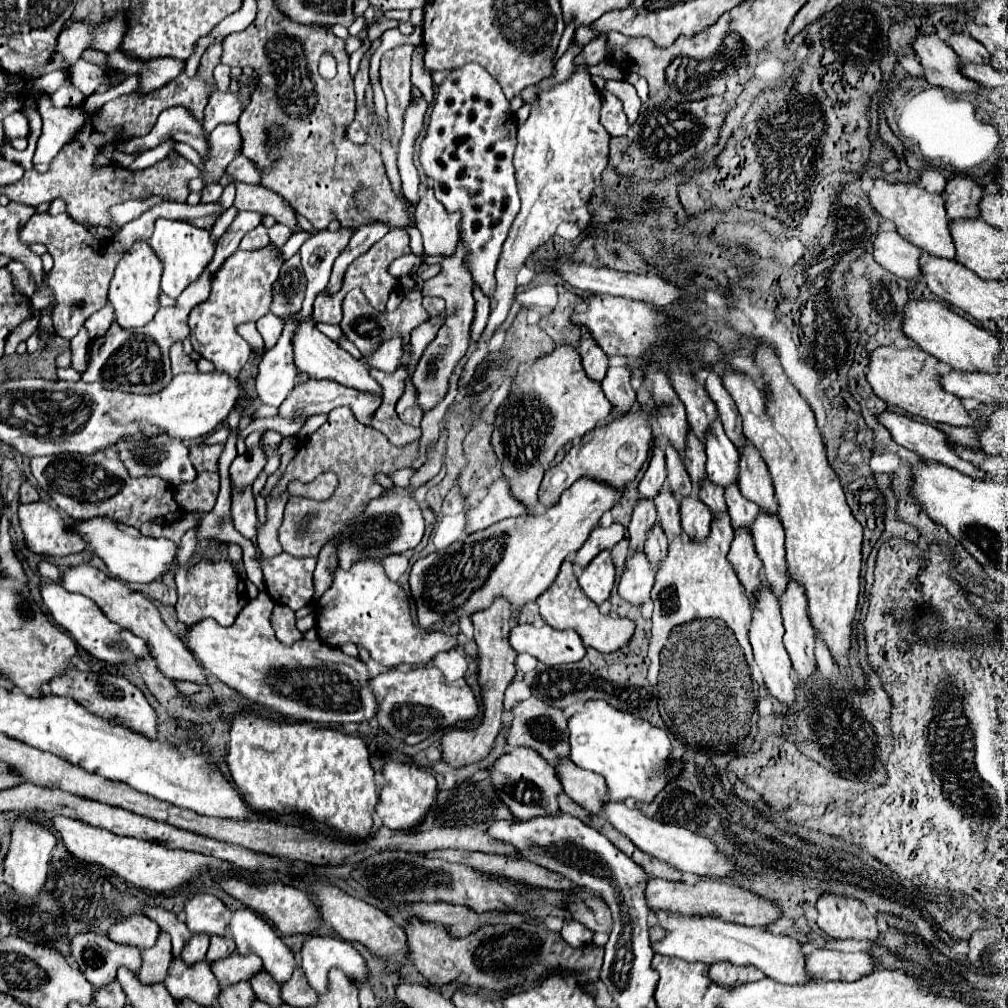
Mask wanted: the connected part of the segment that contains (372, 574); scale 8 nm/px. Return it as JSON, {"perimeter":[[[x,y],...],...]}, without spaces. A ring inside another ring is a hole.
{"perimeter":[[[357,560],[349,570],[337,566],[333,570],[333,584],[317,600],[315,620],[319,638],[325,644],[337,648],[345,642],[361,644],[369,650],[371,658],[389,668],[397,668],[399,664],[427,666],[439,652],[457,648],[457,638],[451,634],[421,630],[413,624],[405,590],[387,578],[377,560]]]}

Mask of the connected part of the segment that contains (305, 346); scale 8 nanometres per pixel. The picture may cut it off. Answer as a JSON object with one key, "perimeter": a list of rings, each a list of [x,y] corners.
{"perimeter":[[[307,320],[301,326],[301,332],[297,332],[297,336],[293,338],[293,350],[295,350],[295,364],[301,372],[307,372],[309,376],[313,376],[317,380],[335,380],[335,382],[349,386],[349,388],[381,394],[381,386],[369,376],[369,370],[359,360],[349,356],[345,350],[337,348],[337,342],[333,342],[331,338],[321,334],[315,328],[313,320]]]}

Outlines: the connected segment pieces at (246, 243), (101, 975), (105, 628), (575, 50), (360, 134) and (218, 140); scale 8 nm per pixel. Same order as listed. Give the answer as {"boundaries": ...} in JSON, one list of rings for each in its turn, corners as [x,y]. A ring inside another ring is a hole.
{"boundaries":[[[[255,228],[251,232],[247,232],[241,240],[241,250],[261,250],[269,244],[269,236],[267,236],[267,228]]],[[[93,932],[75,934],[71,938],[71,956],[95,988],[113,982],[119,966],[137,972],[141,964],[141,954],[135,946],[117,944],[107,936]]],[[[43,582],[41,586],[41,596],[43,596],[43,604],[49,610],[51,618],[61,628],[65,628],[77,640],[77,644],[83,650],[87,650],[93,658],[109,662],[109,664],[125,664],[131,658],[139,660],[139,658],[149,656],[149,648],[145,640],[139,636],[133,636],[133,632],[121,628],[119,624],[113,624],[93,600],[81,594],[71,594],[61,584],[47,584],[47,582]]],[[[573,39],[569,50],[559,58],[559,62],[557,62],[557,76],[551,76],[549,80],[543,80],[541,84],[537,84],[537,90],[539,90],[539,92],[551,88],[553,84],[557,84],[557,82],[561,82],[561,80],[567,80],[567,76],[573,74],[573,60],[575,60],[575,56],[584,48],[584,46],[578,47],[575,45],[575,40]]],[[[353,120],[353,122],[347,126],[345,136],[347,136],[347,140],[351,140],[353,144],[365,144],[365,140],[367,140],[367,132],[361,128],[361,124],[359,124],[357,120]]],[[[219,124],[209,134],[209,156],[203,158],[205,184],[217,184],[217,180],[225,174],[229,162],[233,162],[241,154],[241,132],[237,124]]]]}

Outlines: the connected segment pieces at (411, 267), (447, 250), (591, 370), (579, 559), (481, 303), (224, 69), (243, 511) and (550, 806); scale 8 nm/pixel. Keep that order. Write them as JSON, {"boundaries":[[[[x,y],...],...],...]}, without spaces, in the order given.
{"boundaries":[[[[412,253],[402,256],[391,263],[389,273],[399,278],[404,292],[407,292],[407,276],[417,274],[416,271],[421,263],[421,260]]],[[[433,190],[425,192],[415,210],[417,228],[423,236],[423,246],[427,256],[449,258],[457,248],[457,214],[445,212],[445,206],[435,200]]],[[[587,334],[581,338],[581,344],[579,344],[579,354],[581,354],[581,364],[583,364],[583,370],[585,374],[595,380],[595,382],[601,382],[607,374],[607,356],[605,352],[601,352],[601,348],[597,348],[597,344],[593,344],[593,338]]],[[[615,522],[615,524],[611,524],[609,528],[597,526],[597,528],[589,534],[587,542],[577,550],[573,564],[585,568],[601,550],[611,550],[621,538],[623,538],[623,526],[621,526],[621,524]]],[[[479,288],[474,289],[473,298],[475,298],[475,318],[473,318],[473,326],[471,326],[471,340],[477,342],[487,326],[487,320],[489,320],[490,298],[481,296]]],[[[218,64],[213,71],[214,80],[218,89],[222,92],[228,89],[230,83],[230,71],[231,68],[224,64]]],[[[247,486],[243,492],[233,492],[231,512],[235,528],[245,538],[253,538],[257,534],[257,514],[255,514],[255,498],[251,486]]],[[[515,748],[513,752],[501,756],[489,772],[497,794],[501,796],[501,800],[505,800],[505,806],[519,820],[531,820],[537,816],[557,816],[561,812],[557,796],[563,792],[563,786],[557,778],[557,772],[545,758],[537,756],[537,752],[533,752],[531,748]]]]}

